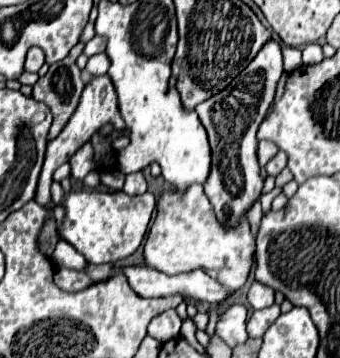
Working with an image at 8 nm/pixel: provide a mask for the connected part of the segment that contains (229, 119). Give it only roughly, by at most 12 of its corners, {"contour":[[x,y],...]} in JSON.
{"contour":[[269,41],[195,107],[211,145],[203,187],[235,225],[261,195],[257,129],[281,75]]}

